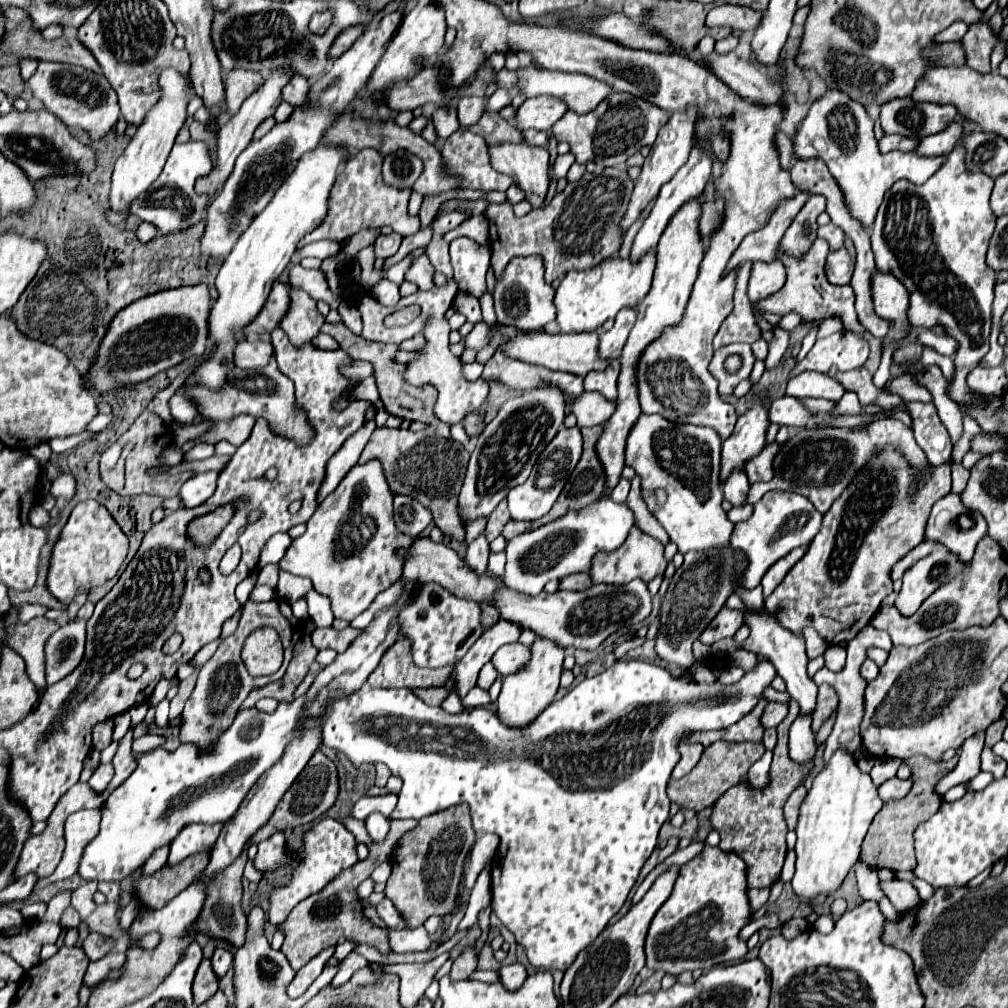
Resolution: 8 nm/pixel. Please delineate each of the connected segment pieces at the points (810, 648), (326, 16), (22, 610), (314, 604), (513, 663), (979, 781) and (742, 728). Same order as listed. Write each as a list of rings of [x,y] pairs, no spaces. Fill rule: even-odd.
[[[813,628],[805,630],[805,642],[807,642],[807,656],[809,658],[821,656],[825,652],[825,648],[827,648],[827,642],[821,640]]]
[[[323,12],[323,14],[315,14],[309,22],[311,32],[325,32],[325,28],[331,24],[331,12]]]
[[[21,604],[19,606],[19,620],[21,622],[29,622],[35,616],[43,616],[47,614],[47,606],[39,606],[39,604]]]
[[[311,590],[305,594],[307,598],[307,606],[309,606],[309,620],[315,622],[317,628],[327,628],[333,624],[335,616],[331,614],[331,600],[323,598],[323,594]]]
[[[511,642],[507,646],[501,646],[493,656],[493,664],[501,676],[509,676],[515,670],[521,670],[529,660],[531,660],[531,650],[521,642]]]
[[[980,772],[975,778],[971,779],[967,784],[967,792],[981,791],[991,781],[993,781],[993,775],[988,772]]]
[[[763,698],[763,702],[759,702],[759,706],[755,706],[755,710],[751,710],[751,714],[743,716],[735,726],[725,728],[725,730],[709,730],[709,732],[687,734],[687,736],[681,738],[681,742],[701,743],[703,746],[711,746],[717,740],[727,740],[727,742],[763,742],[765,728],[761,724],[761,716],[763,716],[765,706],[767,706],[767,700]]]

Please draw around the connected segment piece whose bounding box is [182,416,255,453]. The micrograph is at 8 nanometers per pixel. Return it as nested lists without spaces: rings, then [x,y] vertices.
[[[239,416],[233,422],[217,422],[217,426],[213,426],[213,430],[209,434],[185,443],[182,450],[185,453],[199,442],[215,444],[215,440],[227,440],[233,446],[241,446],[249,438],[253,426],[255,426],[255,418],[251,418],[251,416]]]

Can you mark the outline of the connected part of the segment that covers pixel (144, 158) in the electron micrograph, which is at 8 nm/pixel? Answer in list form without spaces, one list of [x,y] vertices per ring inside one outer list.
[[[165,70],[159,76],[159,84],[163,90],[161,100],[157,106],[147,114],[143,124],[137,128],[135,136],[131,138],[129,146],[125,152],[117,158],[115,170],[113,170],[113,184],[109,192],[109,206],[113,212],[119,214],[129,214],[131,212],[131,202],[135,202],[141,194],[147,192],[147,188],[157,180],[157,176],[163,170],[163,164],[171,152],[171,146],[175,142],[175,136],[179,128],[187,120],[187,102],[189,102],[189,78],[181,76],[175,70]]]

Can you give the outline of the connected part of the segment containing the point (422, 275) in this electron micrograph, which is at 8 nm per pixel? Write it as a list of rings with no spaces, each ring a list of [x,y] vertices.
[[[419,256],[413,266],[407,270],[405,278],[409,282],[415,282],[419,286],[419,290],[431,290],[435,288],[435,282],[433,282],[433,274],[435,274],[435,268],[433,264],[429,262],[427,256]]]

